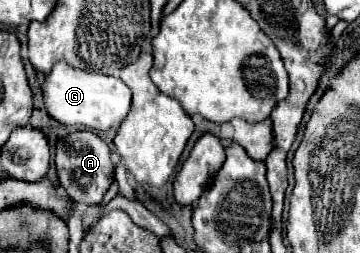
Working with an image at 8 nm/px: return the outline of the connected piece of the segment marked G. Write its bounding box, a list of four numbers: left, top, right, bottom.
[41,63,131,131]

